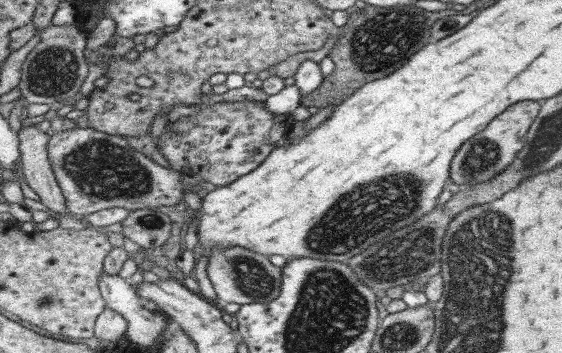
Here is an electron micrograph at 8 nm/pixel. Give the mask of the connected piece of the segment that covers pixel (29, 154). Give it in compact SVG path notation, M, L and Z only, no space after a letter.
M38 125L20 127L19 147L23 173L28 185L53 212L59 226L65 229L86 229L88 223L82 220L60 217L59 213L67 210L65 198L56 182L50 161L48 161L48 141L51 137L42 132Z

